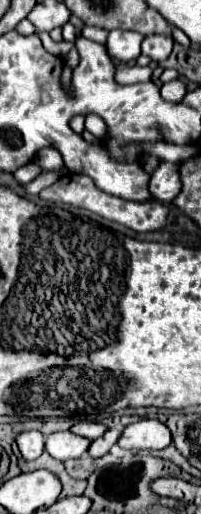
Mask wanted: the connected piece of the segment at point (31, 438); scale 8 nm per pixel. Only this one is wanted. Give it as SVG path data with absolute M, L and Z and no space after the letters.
M38 430L22 432L16 438L16 444L18 444L20 454L24 456L24 460L36 460L44 452L44 436Z

